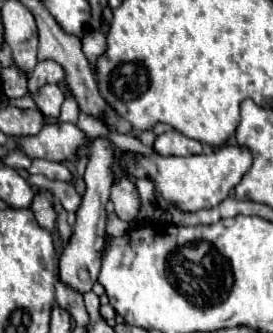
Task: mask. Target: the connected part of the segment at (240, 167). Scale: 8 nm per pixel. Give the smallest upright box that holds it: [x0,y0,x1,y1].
[123,144,253,212]

